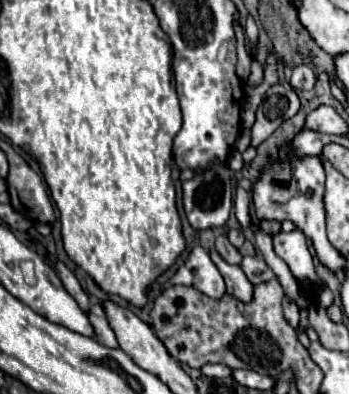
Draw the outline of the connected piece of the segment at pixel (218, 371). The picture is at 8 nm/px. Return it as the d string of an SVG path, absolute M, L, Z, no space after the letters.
M208 363L200 371L204 375L208 375L208 377L228 377L232 373L232 369L228 365L224 365L224 363Z

